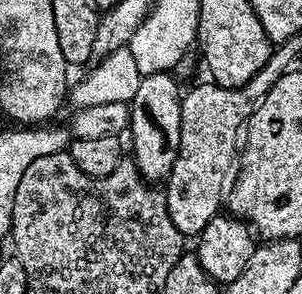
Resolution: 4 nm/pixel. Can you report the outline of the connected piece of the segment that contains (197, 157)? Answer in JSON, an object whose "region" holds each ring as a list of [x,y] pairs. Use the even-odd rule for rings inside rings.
{"region":[[[215,83],[207,84],[196,85],[189,93],[185,92],[181,96],[182,139],[180,140],[180,150],[174,159],[174,167],[166,178],[166,184],[163,186],[170,219],[174,223],[174,227],[178,227],[178,231],[188,239],[199,237],[201,231],[206,227],[206,223],[210,223],[210,219],[214,219],[221,212],[222,194],[226,189],[224,176],[227,175],[228,168],[230,168],[230,173],[237,160],[238,142],[241,140],[242,130],[254,108],[251,88],[223,89],[221,85]]]}

